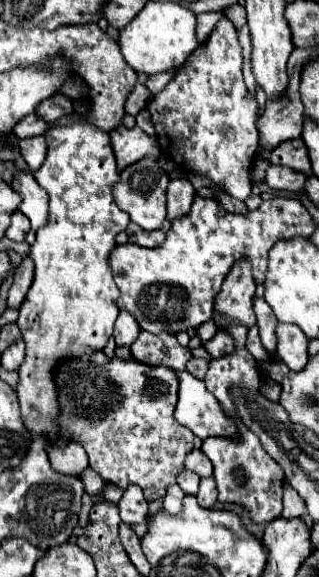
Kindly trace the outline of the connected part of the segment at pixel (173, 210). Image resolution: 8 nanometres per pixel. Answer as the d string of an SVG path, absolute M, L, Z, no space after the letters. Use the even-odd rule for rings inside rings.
M175 179L167 187L167 219L175 221L191 209L195 189L187 179Z

